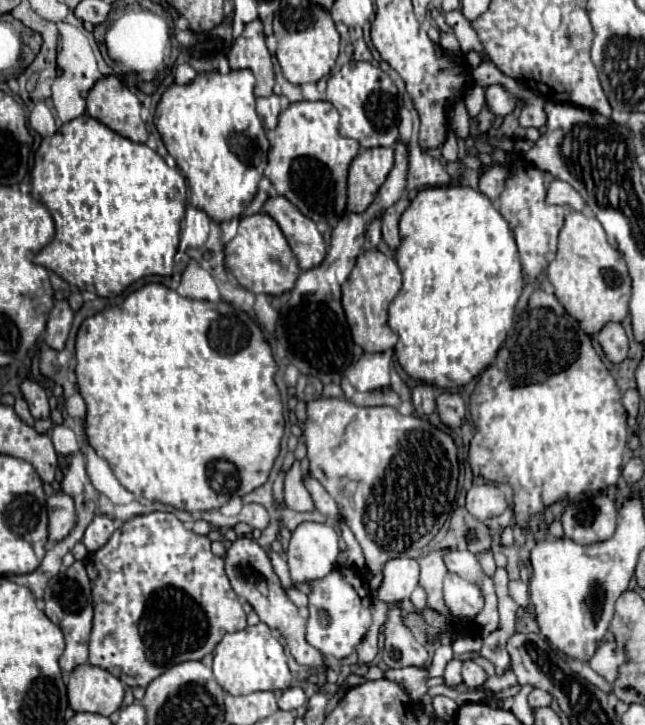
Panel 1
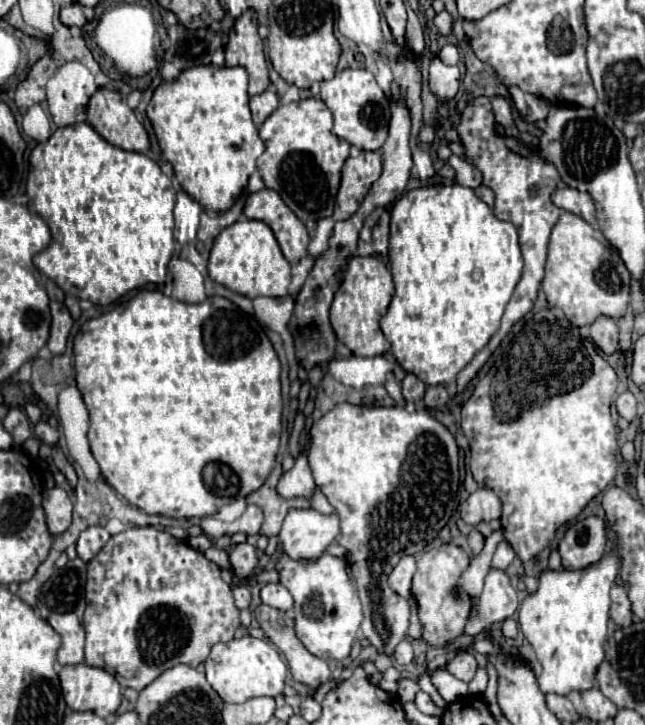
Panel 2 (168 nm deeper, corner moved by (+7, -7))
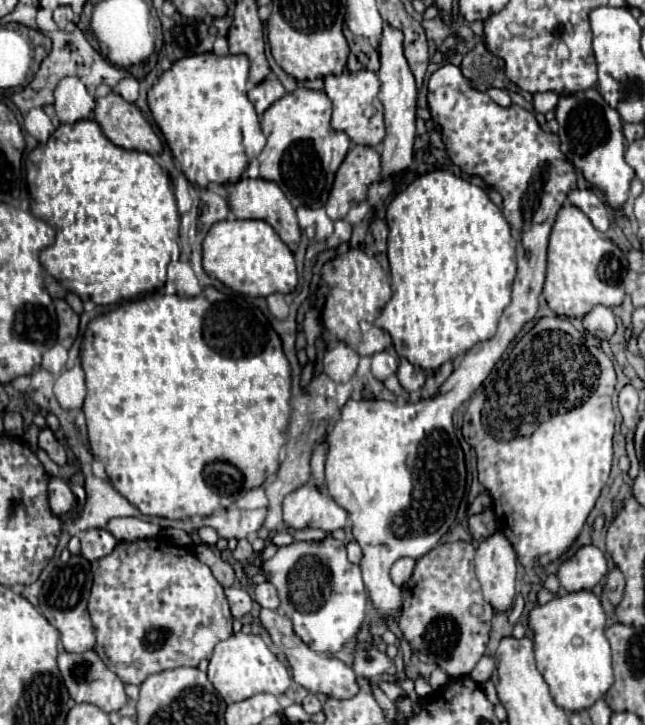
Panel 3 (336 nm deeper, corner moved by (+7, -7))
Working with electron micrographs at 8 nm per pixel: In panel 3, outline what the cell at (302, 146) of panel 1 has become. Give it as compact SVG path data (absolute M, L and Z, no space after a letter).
M298 88L284 94L262 114L260 126L266 130L268 142L258 156L260 178L276 182L294 208L322 208L326 204L336 170L342 162L342 150L346 154L350 148L348 136L330 126L330 114L332 104L328 96L320 90L308 88Z

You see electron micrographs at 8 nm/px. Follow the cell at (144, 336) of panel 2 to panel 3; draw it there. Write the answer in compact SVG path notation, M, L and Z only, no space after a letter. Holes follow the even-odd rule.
M212 286L206 288L204 294L194 296L194 298L152 294L152 296L140 298L140 300L124 302L118 308L94 318L86 326L80 358L82 358L82 370L86 374L86 388L88 388L82 410L86 416L86 424L88 424L90 450L104 464L106 474L108 474L110 482L114 484L114 488L132 506L136 506L142 514L162 516L162 518L172 518L172 520L194 516L206 518L206 516L220 514L222 510L230 510L230 508L240 508L240 510L266 508L267 514L268 496L266 496L266 488L263 488L262 484L268 476L272 476L278 470L280 448L286 444L286 426L288 426L288 418L290 418L290 364L282 352L282 344L280 344L278 334L274 332L266 314L260 308L256 308L248 298L226 296ZM210 462L228 462L244 474L244 488L249 491L242 494L228 508L222 508L220 496L216 492L212 492L202 478L202 470Z

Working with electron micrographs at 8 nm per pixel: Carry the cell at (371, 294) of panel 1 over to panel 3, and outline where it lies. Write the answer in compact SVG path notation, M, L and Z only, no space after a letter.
M348 250L346 254L322 266L322 280L330 288L322 312L324 328L340 342L354 348L360 356L372 356L376 352L390 350L392 340L388 332L374 324L374 320L380 316L382 308L392 296L390 276L382 270L380 262L362 250Z

